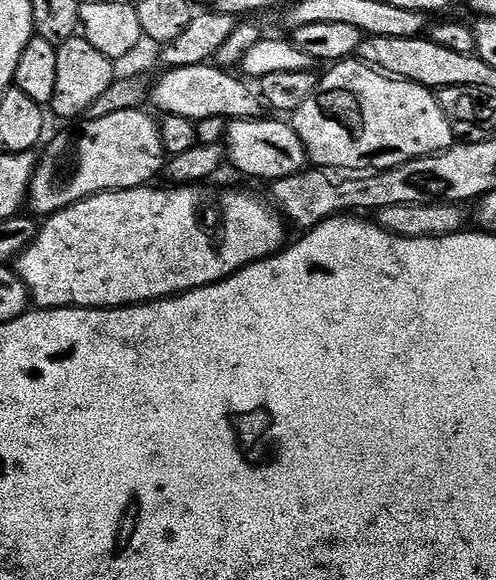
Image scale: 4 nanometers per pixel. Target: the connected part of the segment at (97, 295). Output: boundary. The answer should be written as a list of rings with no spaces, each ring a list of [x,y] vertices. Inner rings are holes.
[[[144,186],[142,188],[125,188],[118,192],[99,192],[96,196],[89,197],[88,200],[82,200],[61,210],[56,216],[46,217],[39,229],[39,237],[23,251],[23,255],[17,261],[17,271],[27,287],[28,297],[34,303],[36,300],[39,308],[125,308],[132,304],[146,304],[152,300],[165,300],[191,292],[195,288],[217,284],[220,280],[226,280],[228,276],[234,276],[243,268],[257,263],[258,260],[267,260],[282,252],[288,243],[287,230],[283,226],[283,224],[285,225],[284,219],[269,204],[267,206],[247,194],[227,192],[219,204],[219,229],[216,232],[206,232],[199,225],[199,196],[195,193],[198,191],[191,186],[166,187],[155,189],[155,186]]]

